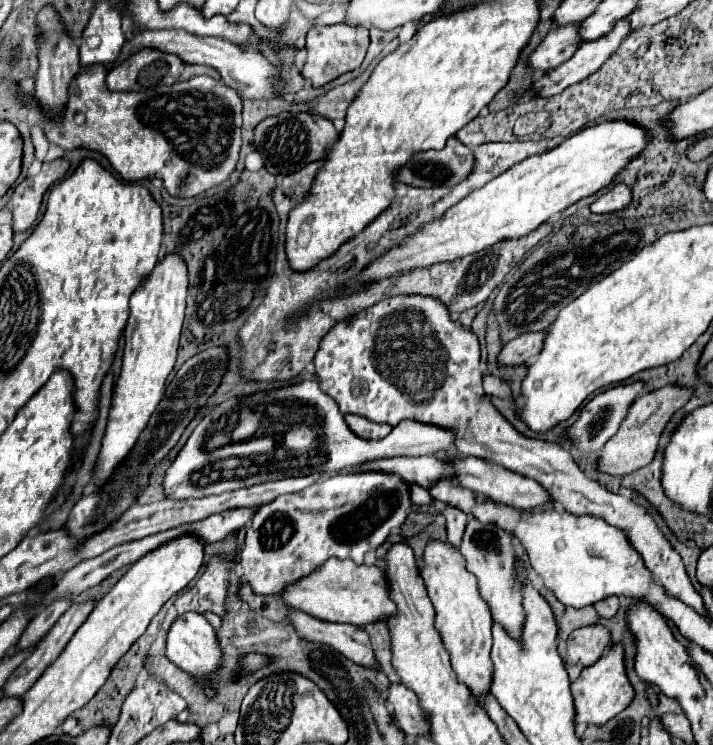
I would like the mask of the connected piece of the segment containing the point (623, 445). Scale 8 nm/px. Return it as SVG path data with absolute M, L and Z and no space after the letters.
M667 384L667 386L657 388L653 392L641 394L631 404L631 412L623 420L623 426L619 428L619 432L599 452L599 470L607 472L607 474L613 474L613 476L625 476L625 474L631 474L631 472L639 470L641 466L649 464L655 456L659 434L663 432L669 418L679 408L685 406L685 402L691 398L691 394L693 394L693 388L679 386L679 384Z

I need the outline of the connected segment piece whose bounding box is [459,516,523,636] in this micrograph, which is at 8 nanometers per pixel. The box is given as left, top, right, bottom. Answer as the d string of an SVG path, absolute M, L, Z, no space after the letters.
M471 516L459 550L467 560L467 570L477 576L479 594L483 596L483 600L487 600L495 622L503 624L503 628L507 628L511 636L519 636L519 628L523 626L523 608L519 602L521 592L515 584L515 548L511 544L511 536L495 524L483 524Z

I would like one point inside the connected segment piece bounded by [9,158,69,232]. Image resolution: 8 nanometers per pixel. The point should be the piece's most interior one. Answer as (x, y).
(24, 204)

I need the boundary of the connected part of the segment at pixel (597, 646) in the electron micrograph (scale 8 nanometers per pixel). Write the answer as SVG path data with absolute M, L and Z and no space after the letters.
M599 624L573 630L567 640L567 660L571 664L591 666L601 658L603 650L609 646L609 638L611 636L607 628Z

